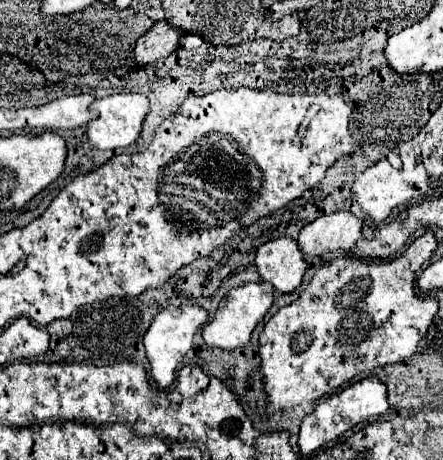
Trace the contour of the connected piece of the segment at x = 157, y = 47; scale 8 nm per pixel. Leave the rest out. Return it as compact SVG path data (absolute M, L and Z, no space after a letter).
M166 21L154 23L154 27L136 43L136 49L134 49L136 63L138 65L144 65L144 61L154 63L158 59L172 55L180 47L182 35L184 35L182 29L176 29Z

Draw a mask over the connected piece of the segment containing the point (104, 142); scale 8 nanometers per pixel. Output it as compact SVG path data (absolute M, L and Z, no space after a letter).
M118 93L104 99L96 99L92 107L98 109L100 115L88 125L90 143L98 149L124 149L124 147L130 147L140 137L142 123L148 115L148 97L134 95L134 93Z

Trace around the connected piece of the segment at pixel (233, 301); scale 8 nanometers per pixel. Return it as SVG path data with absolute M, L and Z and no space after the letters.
M262 281L262 283L244 283L242 287L236 287L228 293L224 305L216 311L214 319L204 327L202 337L210 347L218 347L218 349L238 349L244 347L250 341L250 335L254 331L254 327L264 319L264 315L268 313L268 309L274 303L274 287L270 287L270 283Z

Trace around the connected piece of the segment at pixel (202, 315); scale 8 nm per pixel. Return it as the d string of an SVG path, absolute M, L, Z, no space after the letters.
M190 305L190 307L176 307L176 309L164 309L160 311L150 329L144 335L144 347L146 347L146 357L150 361L150 371L152 377L156 379L160 389L168 389L174 379L176 379L176 367L184 359L184 355L192 349L192 337L194 333L208 321L208 311L200 305Z

